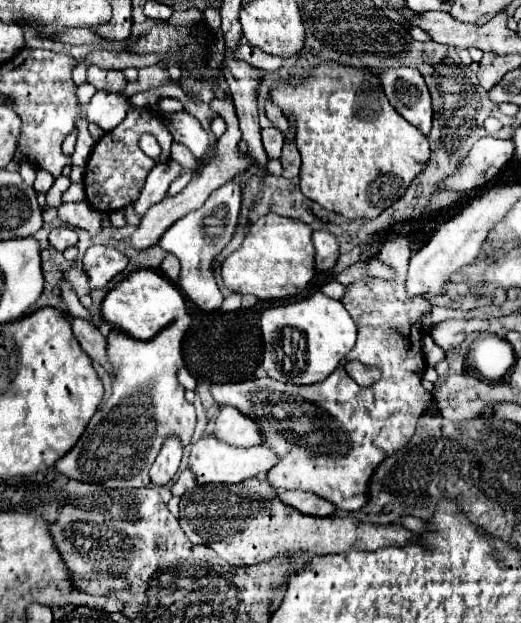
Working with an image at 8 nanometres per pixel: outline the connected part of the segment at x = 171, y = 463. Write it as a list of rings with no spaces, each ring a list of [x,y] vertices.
[[[176,433],[166,435],[164,445],[162,445],[152,469],[150,469],[152,483],[156,483],[156,485],[168,483],[174,477],[174,473],[178,471],[182,453],[184,453],[184,443],[180,441],[180,437]]]

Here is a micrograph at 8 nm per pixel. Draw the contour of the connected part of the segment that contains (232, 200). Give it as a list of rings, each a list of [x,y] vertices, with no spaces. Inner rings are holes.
[[[230,179],[228,183],[212,191],[204,207],[190,211],[186,217],[178,219],[160,239],[160,247],[176,255],[182,265],[178,287],[188,295],[190,301],[194,301],[204,311],[216,311],[222,305],[224,297],[212,277],[210,267],[212,267],[214,255],[218,255],[232,239],[234,227],[238,223],[238,211],[240,211],[240,185],[236,179]]]

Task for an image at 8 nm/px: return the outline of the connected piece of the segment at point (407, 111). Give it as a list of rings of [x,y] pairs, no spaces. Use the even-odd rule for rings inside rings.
[[[412,67],[384,69],[380,73],[380,79],[390,105],[404,119],[408,119],[408,123],[428,135],[432,127],[432,105],[420,71]]]

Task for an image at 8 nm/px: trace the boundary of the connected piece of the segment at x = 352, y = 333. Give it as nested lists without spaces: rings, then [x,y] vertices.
[[[320,291],[306,299],[266,309],[260,319],[260,331],[264,341],[264,371],[276,381],[296,385],[312,385],[326,379],[356,343],[356,325],[350,313],[340,301]]]

